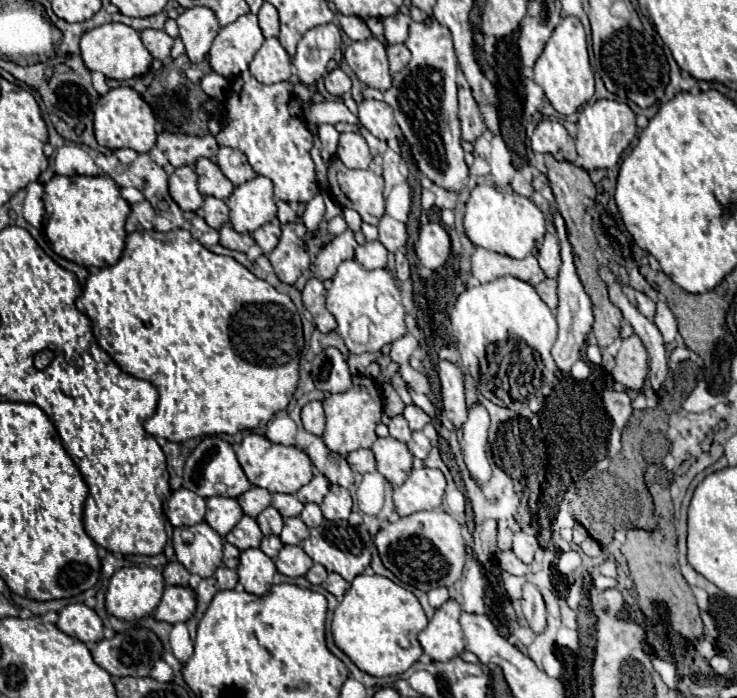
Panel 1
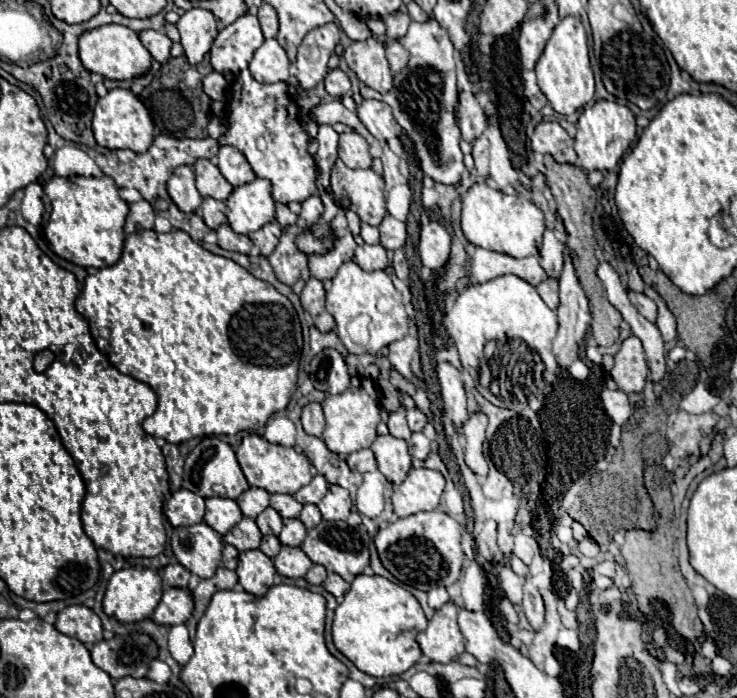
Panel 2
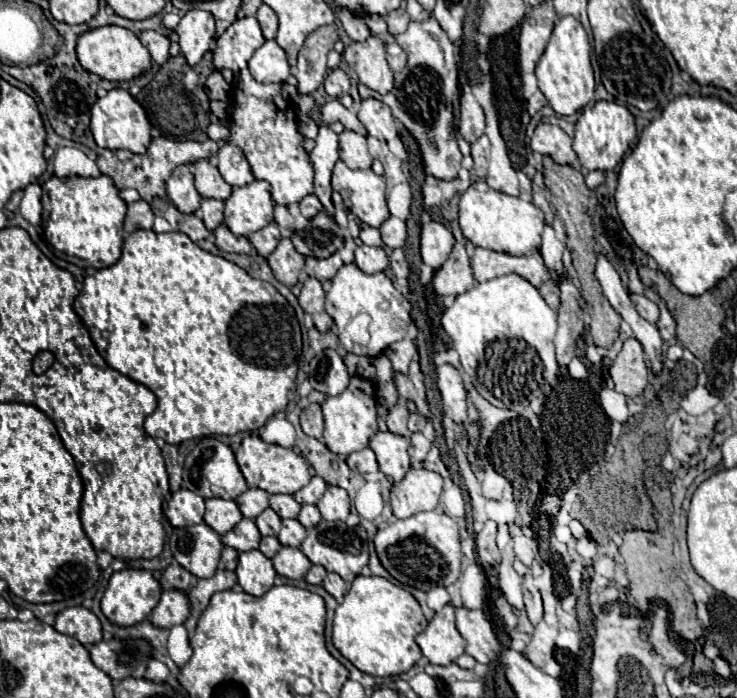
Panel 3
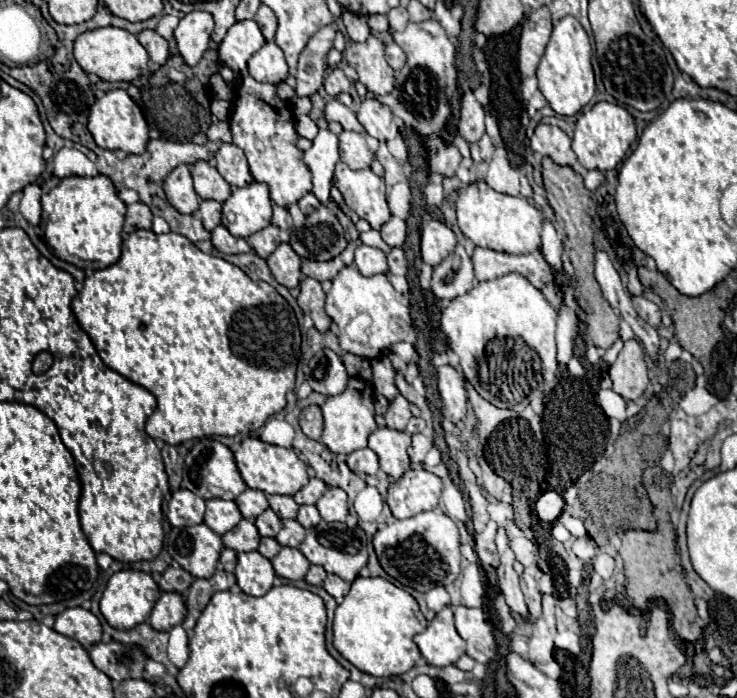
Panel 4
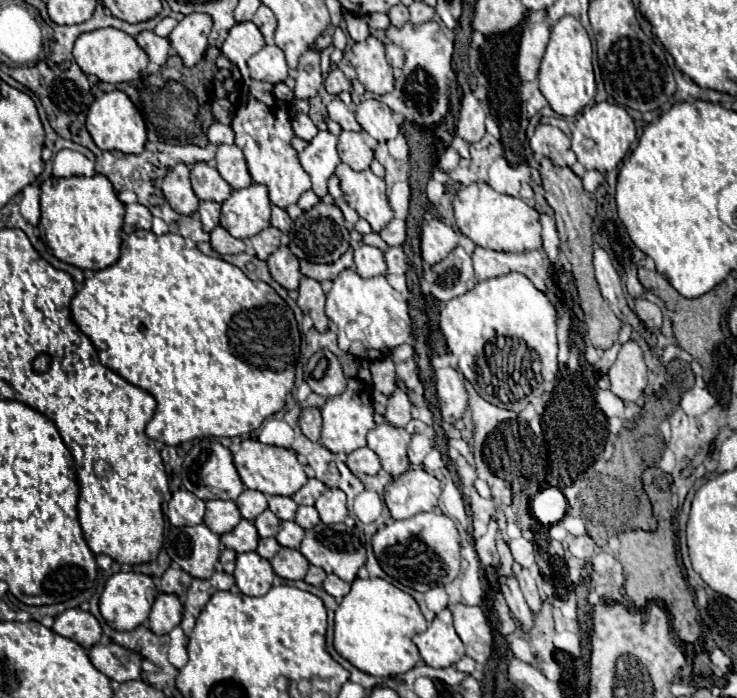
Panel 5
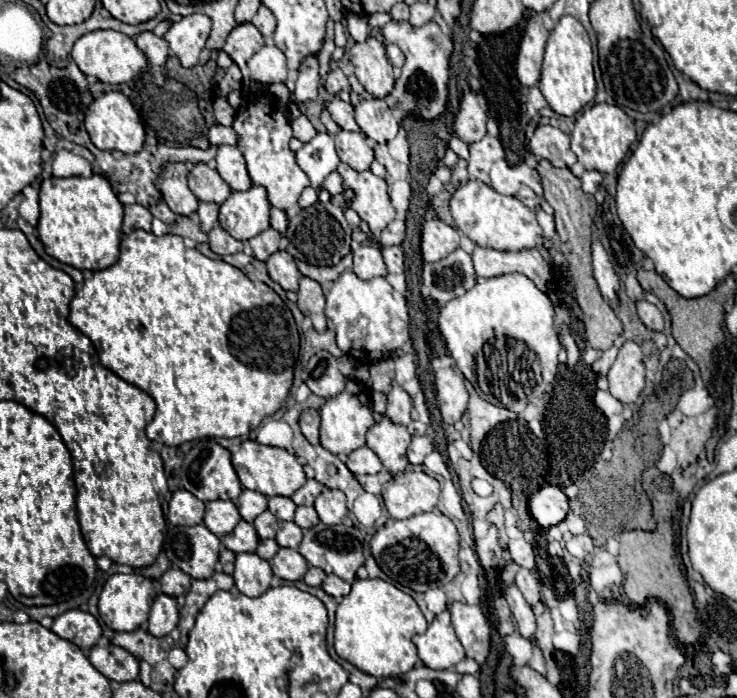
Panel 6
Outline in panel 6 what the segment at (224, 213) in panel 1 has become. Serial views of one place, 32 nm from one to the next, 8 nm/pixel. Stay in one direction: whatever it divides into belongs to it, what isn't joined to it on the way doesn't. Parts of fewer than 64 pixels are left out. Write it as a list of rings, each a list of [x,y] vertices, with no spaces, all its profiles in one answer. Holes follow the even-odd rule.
[[[200,202],[196,214],[198,214],[198,220],[200,220],[202,232],[210,232],[218,222],[218,206],[212,204],[212,202]]]

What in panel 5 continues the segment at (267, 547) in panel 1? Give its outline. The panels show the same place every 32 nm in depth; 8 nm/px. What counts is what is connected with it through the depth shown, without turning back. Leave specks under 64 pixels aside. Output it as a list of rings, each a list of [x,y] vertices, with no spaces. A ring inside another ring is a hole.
[[[264,538],[264,540],[260,540],[260,544],[258,544],[258,548],[256,548],[256,552],[262,556],[262,558],[272,558],[276,552],[280,550],[280,544],[274,540],[274,538]]]

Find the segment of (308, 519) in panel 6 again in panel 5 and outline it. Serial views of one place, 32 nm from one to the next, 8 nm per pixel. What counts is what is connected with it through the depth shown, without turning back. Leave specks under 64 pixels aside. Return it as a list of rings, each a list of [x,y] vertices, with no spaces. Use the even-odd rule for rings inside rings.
[[[300,506],[298,508],[298,512],[296,512],[296,524],[300,524],[304,530],[314,528],[318,522],[320,522],[320,518],[318,518],[318,512],[316,512],[314,506]]]

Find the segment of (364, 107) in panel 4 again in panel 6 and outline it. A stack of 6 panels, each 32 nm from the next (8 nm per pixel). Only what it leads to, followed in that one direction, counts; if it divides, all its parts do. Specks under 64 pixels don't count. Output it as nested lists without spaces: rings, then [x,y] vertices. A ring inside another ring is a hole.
[[[378,98],[362,100],[356,106],[356,124],[368,138],[372,138],[378,144],[386,144],[394,140],[400,130],[400,124],[392,116],[388,104]]]

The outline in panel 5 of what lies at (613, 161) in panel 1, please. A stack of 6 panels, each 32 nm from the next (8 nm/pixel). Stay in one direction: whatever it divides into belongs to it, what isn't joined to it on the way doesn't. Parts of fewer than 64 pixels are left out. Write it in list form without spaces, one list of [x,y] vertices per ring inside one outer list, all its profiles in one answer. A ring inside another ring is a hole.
[[[600,102],[586,106],[578,116],[572,132],[572,150],[578,156],[578,162],[586,170],[598,170],[602,174],[612,172],[618,168],[618,164],[624,160],[626,152],[630,150],[630,144],[637,140],[634,120],[628,116],[628,112],[616,104]]]

